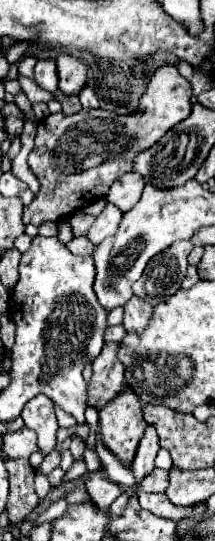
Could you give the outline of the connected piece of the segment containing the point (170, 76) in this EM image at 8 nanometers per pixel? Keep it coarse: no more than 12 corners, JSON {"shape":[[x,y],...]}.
{"shape":[[164,64],[140,108],[40,120],[28,166],[42,190],[24,225],[104,198],[190,116]]}

